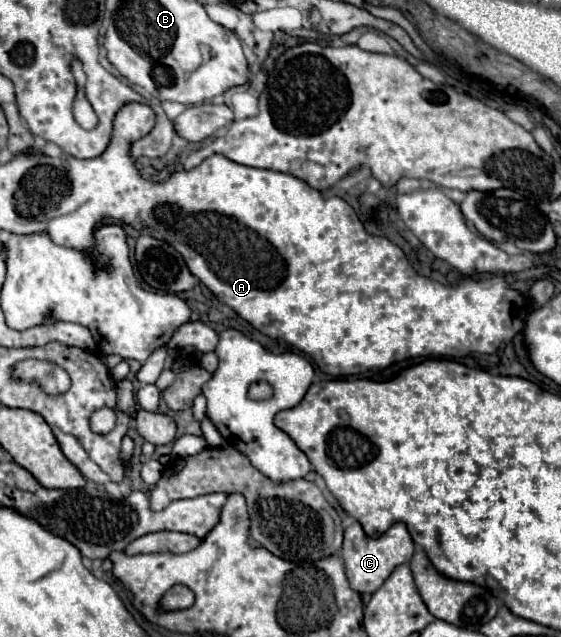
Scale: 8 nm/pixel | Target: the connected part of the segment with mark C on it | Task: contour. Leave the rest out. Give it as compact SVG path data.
M353 523L345 529L341 557L345 563L345 573L347 573L351 589L357 593L375 593L397 565L411 561L413 539L403 523L395 523L393 527L389 527L389 531L383 533L379 539L367 537L363 527L359 523Z

